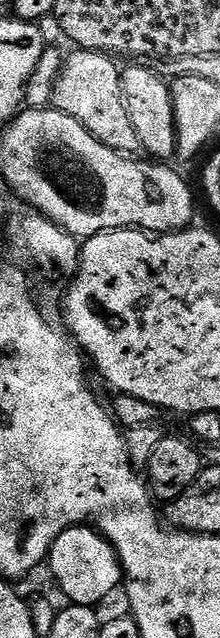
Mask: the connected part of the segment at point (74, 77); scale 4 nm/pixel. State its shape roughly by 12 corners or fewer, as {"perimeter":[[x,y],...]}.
{"perimeter":[[74,49],[52,109],[75,116],[95,140],[138,149],[122,67]]}

